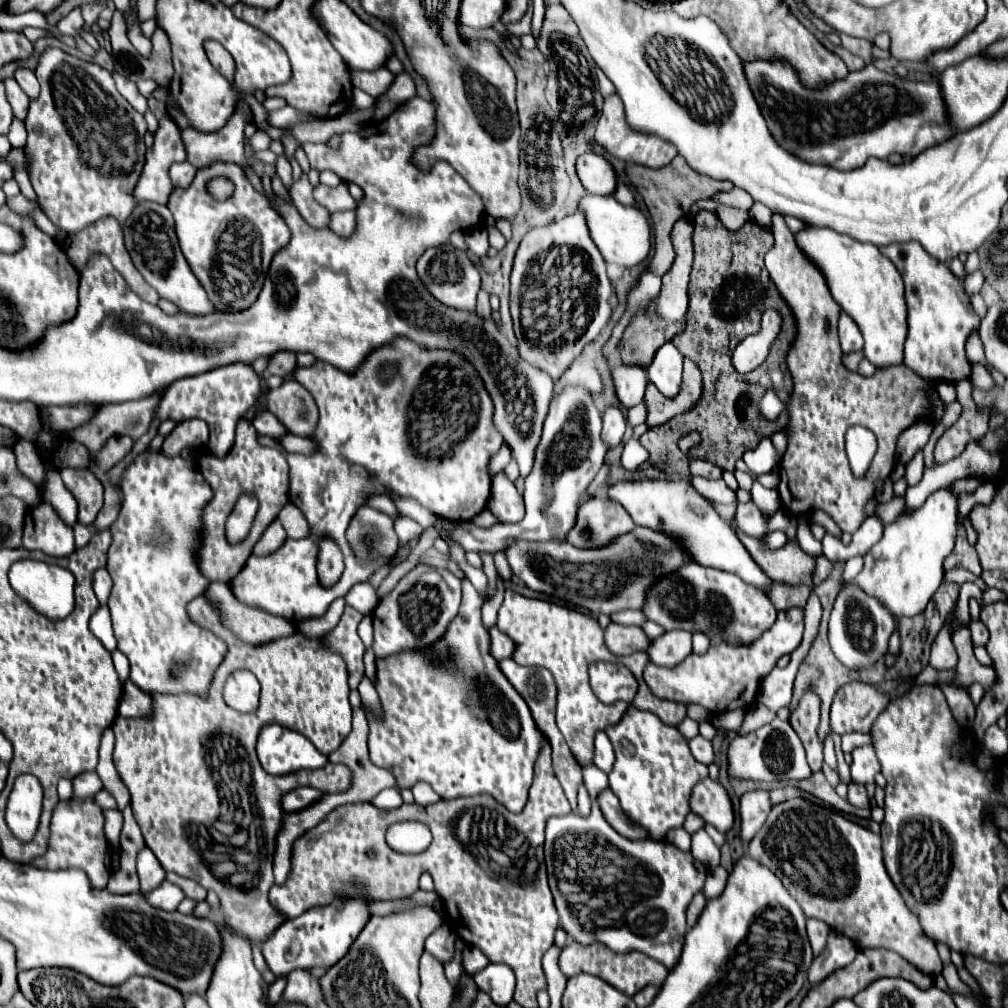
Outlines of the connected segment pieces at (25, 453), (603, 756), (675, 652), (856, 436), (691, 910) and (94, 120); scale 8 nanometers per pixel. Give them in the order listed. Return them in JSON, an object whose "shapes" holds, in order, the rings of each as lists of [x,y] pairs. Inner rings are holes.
{"shapes":[[[[20,440],[14,446],[14,454],[18,454],[18,472],[32,480],[36,486],[44,484],[44,474],[42,474],[42,460],[38,456],[36,444],[28,440]]],[[[598,732],[596,734],[596,748],[594,748],[594,764],[600,768],[600,770],[606,770],[610,772],[612,766],[614,766],[614,748],[612,748],[612,742],[610,738],[606,736],[606,732]]],[[[670,630],[656,638],[646,652],[654,664],[674,666],[692,652],[692,634],[686,630]]],[[[851,426],[845,435],[845,448],[854,474],[866,474],[877,449],[874,434],[867,428]]],[[[696,894],[694,900],[692,900],[690,906],[688,906],[688,912],[686,912],[686,916],[688,916],[688,924],[696,924],[696,920],[698,920],[698,916],[702,914],[704,906],[706,906],[706,898],[704,898],[704,894]]],[[[46,48],[42,52],[36,76],[42,90],[38,98],[30,100],[30,108],[26,114],[26,150],[32,158],[30,178],[42,212],[68,234],[84,230],[104,216],[114,216],[118,218],[118,222],[124,222],[130,216],[130,210],[136,206],[132,188],[136,186],[146,160],[144,116],[136,112],[116,90],[108,70],[94,62],[80,60],[60,48]]]]}

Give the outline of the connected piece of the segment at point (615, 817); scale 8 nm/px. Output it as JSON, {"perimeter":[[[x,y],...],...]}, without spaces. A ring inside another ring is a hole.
{"perimeter":[[[610,788],[602,790],[596,800],[598,800],[598,806],[600,806],[606,822],[608,822],[618,834],[622,834],[622,836],[626,836],[626,838],[630,838],[630,840],[646,838],[646,832],[644,832],[640,826],[634,826],[634,824],[626,818],[626,814],[622,814],[622,808],[620,808],[620,804],[618,804],[618,798],[614,796],[614,792],[612,792]]]}

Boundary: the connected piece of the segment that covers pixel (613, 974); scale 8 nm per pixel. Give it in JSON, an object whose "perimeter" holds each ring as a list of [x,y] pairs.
{"perimeter":[[[575,941],[566,944],[562,954],[560,954],[560,970],[568,978],[572,978],[574,974],[580,974],[580,972],[596,974],[598,978],[606,980],[608,984],[612,984],[616,990],[624,992],[626,996],[634,996],[644,986],[662,988],[662,982],[668,976],[668,968],[666,966],[662,966],[660,962],[656,962],[654,958],[648,958],[646,954],[642,954],[638,950],[632,950],[630,954],[618,954],[618,952],[606,948],[605,945],[598,942],[587,946],[583,946]]]}

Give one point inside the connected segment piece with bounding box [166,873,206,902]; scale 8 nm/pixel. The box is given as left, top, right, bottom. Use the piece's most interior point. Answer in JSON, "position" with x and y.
{"position":[192,889]}

